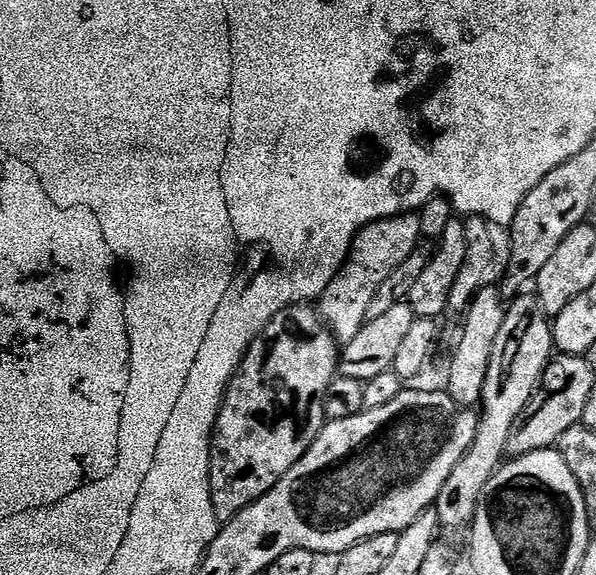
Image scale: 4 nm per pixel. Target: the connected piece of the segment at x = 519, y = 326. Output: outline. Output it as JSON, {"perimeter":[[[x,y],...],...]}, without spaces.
{"perimeter":[[[516,300],[504,315],[502,328],[498,330],[498,340],[494,342],[494,352],[486,372],[486,384],[482,407],[484,414],[479,415],[478,429],[474,444],[464,457],[461,468],[446,480],[444,493],[436,500],[435,511],[439,521],[448,526],[460,526],[469,521],[476,513],[476,504],[482,493],[482,478],[476,473],[491,460],[492,454],[505,449],[510,432],[516,427],[520,413],[528,406],[544,377],[544,370],[554,357],[552,327],[546,321],[539,305]]]}

